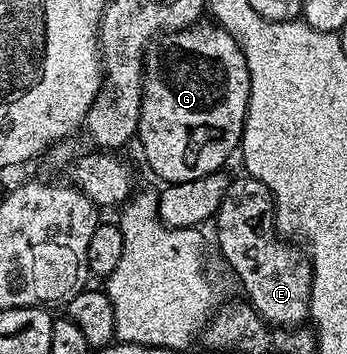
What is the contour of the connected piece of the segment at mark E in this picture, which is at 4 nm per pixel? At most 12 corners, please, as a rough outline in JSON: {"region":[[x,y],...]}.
{"region":[[240,175],[216,241],[247,304],[292,331],[312,311],[312,262],[278,236],[266,183]]}

